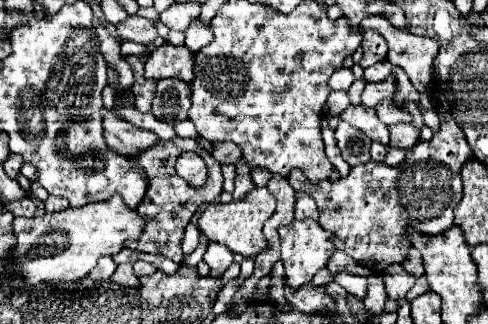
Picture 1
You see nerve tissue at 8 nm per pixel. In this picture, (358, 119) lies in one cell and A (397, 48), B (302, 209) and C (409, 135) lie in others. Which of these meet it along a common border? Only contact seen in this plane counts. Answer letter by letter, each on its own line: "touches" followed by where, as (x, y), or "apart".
A: apart
B: apart
C: touches (389, 136)

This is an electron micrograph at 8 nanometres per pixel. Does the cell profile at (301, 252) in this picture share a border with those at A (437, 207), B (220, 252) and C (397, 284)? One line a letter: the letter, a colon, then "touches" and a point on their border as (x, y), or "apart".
A: touches (329, 233)
B: apart
C: apart

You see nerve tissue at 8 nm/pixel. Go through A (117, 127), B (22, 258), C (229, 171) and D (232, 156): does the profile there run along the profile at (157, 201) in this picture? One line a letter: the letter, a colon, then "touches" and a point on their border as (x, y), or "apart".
A: touches (148, 149)
B: touches (144, 227)
C: touches (222, 176)
D: touches (215, 159)

